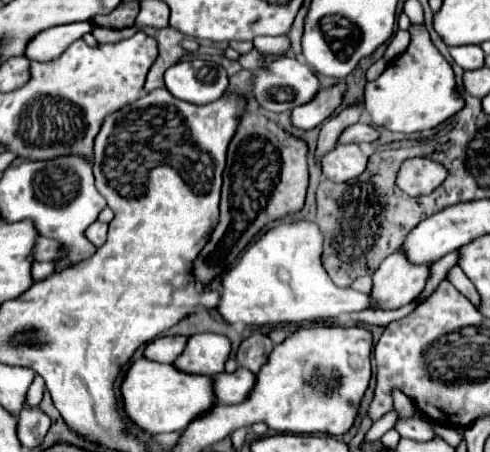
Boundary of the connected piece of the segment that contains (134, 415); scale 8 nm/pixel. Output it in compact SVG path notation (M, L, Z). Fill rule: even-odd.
M136 359L122 379L120 395L124 401L124 413L128 419L148 435L182 431L196 415L208 411L216 399L212 397L212 377L188 375L172 365Z

